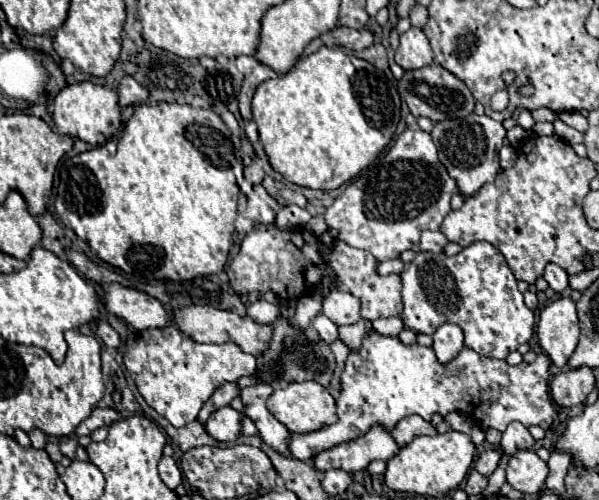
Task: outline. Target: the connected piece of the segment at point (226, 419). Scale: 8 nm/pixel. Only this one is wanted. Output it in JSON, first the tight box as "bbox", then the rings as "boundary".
{"bbox":[204,406,242,442],"boundary":[[[224,406],[208,418],[204,428],[214,440],[230,442],[230,440],[236,440],[240,434],[240,420],[242,420],[242,412],[236,412],[234,408]]]}

